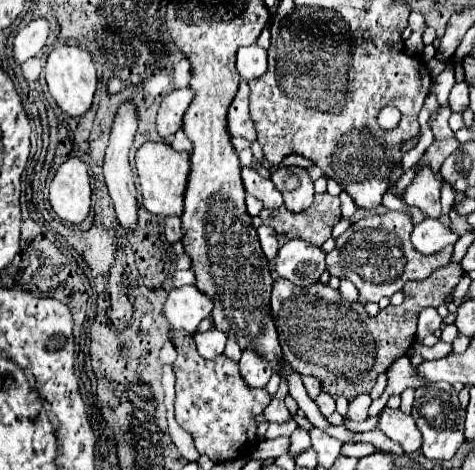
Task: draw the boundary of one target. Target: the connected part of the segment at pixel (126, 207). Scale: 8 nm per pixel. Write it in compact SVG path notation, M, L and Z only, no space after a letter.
M125 101L121 107L119 107L119 113L115 117L115 125L113 125L113 131L111 131L111 139L109 139L109 147L105 151L105 165L103 165L103 173L105 173L105 183L107 183L107 189L109 189L109 195L113 199L113 205L115 205L115 213L117 213L117 219L119 223L127 229L127 231L135 231L137 227L137 197L135 197L135 183L133 183L133 171L129 167L129 149L131 149L131 143L133 143L133 137L135 137L135 131L137 131L137 113L135 113L135 107Z

